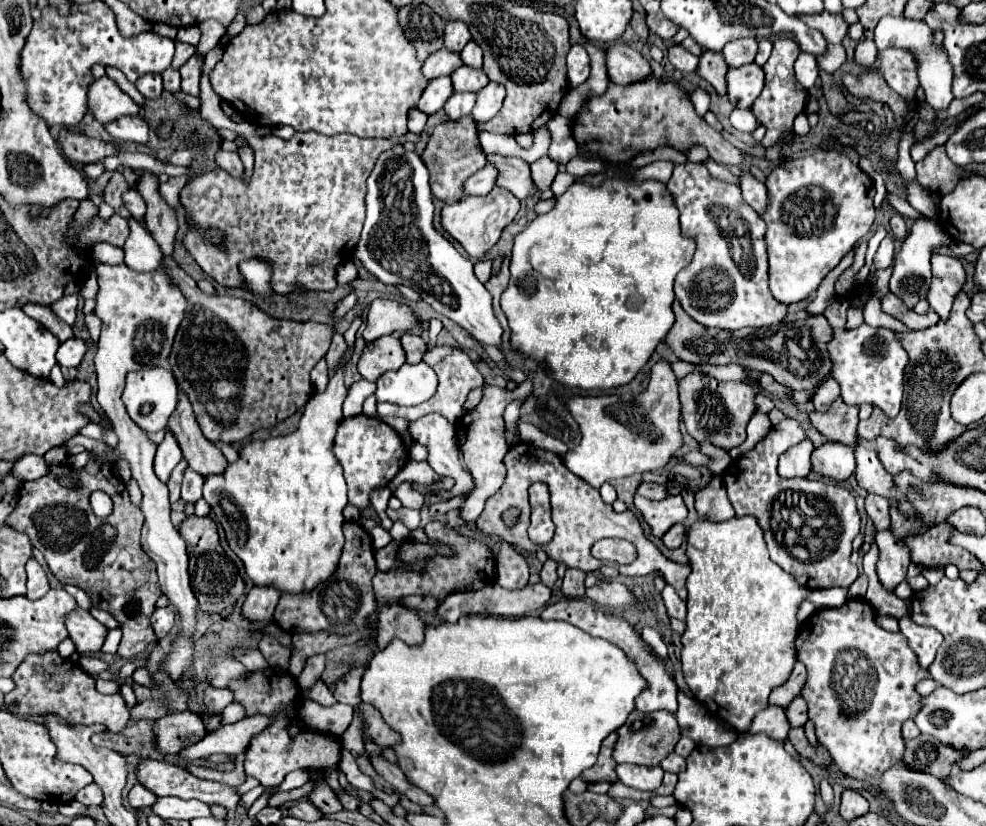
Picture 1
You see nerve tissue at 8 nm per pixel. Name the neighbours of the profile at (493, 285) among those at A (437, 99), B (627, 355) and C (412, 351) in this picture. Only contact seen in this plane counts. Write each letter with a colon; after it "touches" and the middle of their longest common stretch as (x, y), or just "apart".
A: apart
B: touches (504, 291)
C: apart

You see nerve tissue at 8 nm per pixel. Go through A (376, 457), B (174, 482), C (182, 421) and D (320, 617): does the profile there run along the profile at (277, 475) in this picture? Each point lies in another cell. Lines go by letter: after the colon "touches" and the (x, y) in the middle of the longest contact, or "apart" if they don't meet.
A: touches (338, 460)
B: apart
C: touches (217, 474)
D: touches (333, 570)

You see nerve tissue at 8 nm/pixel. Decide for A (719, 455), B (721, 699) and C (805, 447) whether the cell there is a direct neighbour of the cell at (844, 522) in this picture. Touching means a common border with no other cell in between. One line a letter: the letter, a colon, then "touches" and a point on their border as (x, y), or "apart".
A: touches (727, 468)
B: touches (779, 564)
C: touches (778, 459)

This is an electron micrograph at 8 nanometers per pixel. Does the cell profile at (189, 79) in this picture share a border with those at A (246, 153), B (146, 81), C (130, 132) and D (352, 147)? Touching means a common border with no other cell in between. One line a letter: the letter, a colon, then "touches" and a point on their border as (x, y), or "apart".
A: apart
B: apart
C: apart
D: touches (199, 84)

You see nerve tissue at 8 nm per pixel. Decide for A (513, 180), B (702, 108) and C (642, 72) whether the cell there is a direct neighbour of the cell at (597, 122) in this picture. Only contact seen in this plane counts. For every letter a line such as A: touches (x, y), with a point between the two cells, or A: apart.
A: apart
B: touches (693, 107)
C: touches (632, 83)

